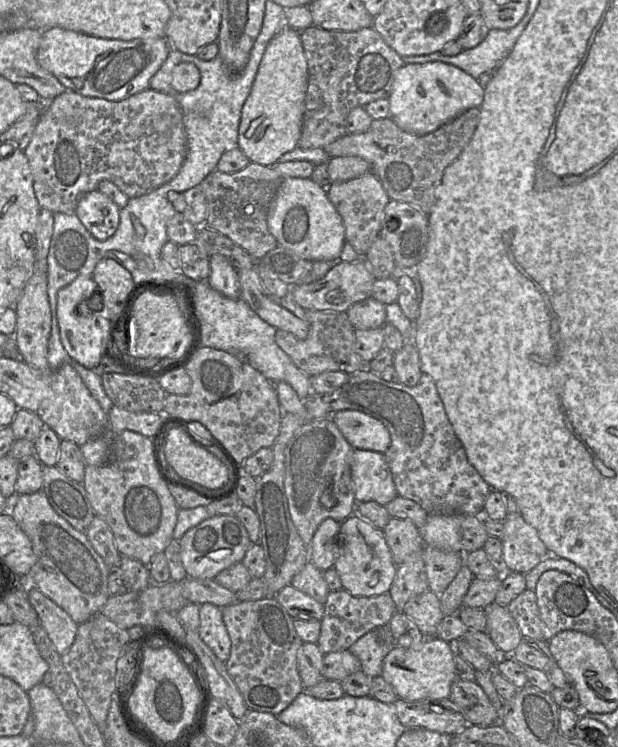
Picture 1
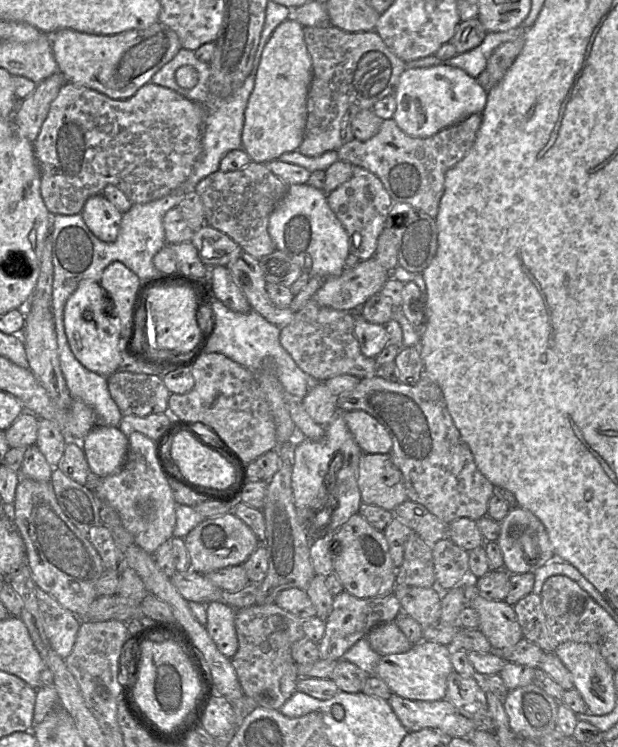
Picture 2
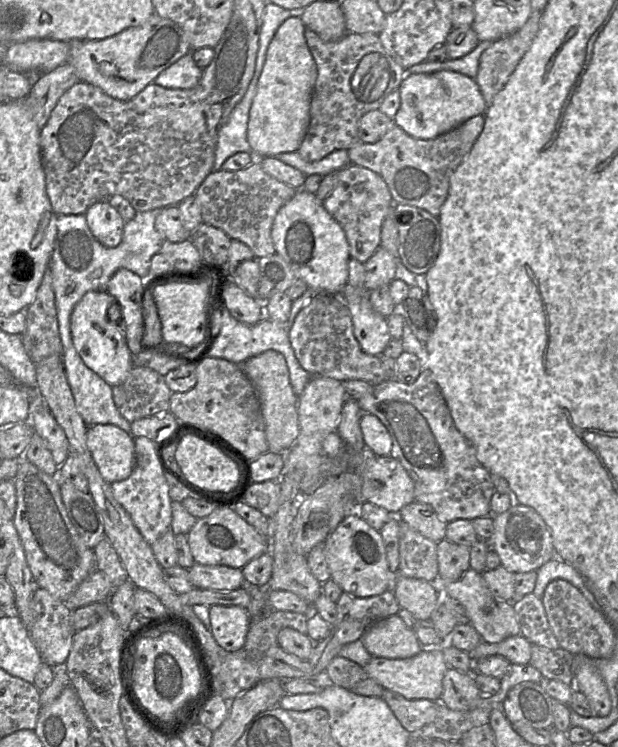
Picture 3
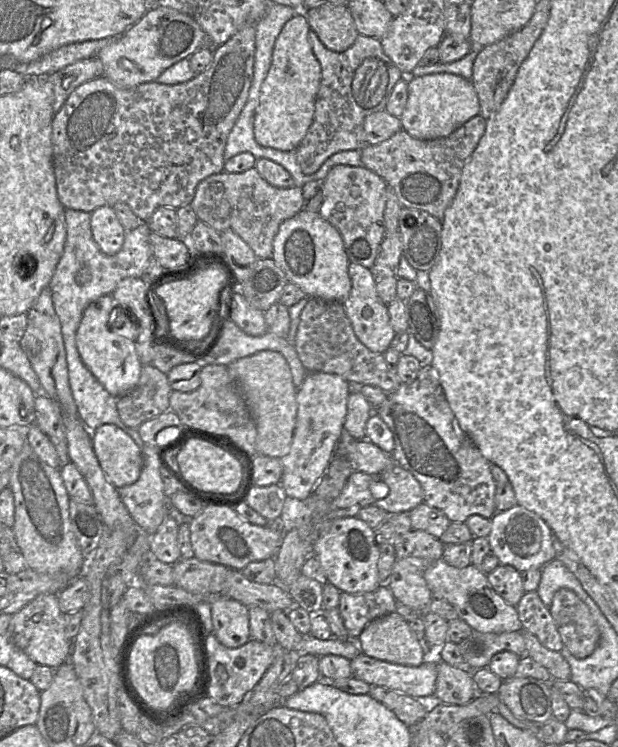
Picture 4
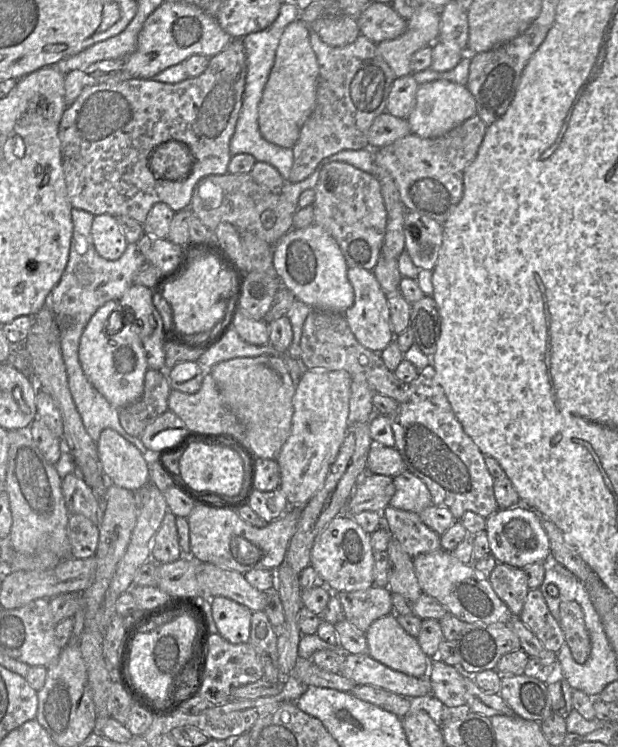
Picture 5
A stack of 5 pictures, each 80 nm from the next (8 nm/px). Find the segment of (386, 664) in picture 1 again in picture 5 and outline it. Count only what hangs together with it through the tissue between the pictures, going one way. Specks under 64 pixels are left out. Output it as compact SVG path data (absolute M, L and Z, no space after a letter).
M346 653L339 674L356 685L371 685L413 699L431 693L426 677L413 677L393 670L368 653Z

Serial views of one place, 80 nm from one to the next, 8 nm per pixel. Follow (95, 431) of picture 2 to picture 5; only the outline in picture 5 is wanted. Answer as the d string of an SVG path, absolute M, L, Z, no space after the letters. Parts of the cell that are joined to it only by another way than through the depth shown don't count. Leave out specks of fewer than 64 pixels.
M111 428L104 429L97 450L109 483L136 491L150 481L149 457Z

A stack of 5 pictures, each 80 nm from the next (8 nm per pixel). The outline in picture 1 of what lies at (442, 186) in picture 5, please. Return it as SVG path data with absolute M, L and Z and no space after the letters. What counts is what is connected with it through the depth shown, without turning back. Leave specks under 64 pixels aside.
M480 107L471 108L458 115L453 120L442 125L437 130L425 134L415 135L401 129L391 117L372 121L369 129L363 133L348 133L323 149L330 156L357 156L366 160L372 172L381 181L390 199L409 203L429 215L435 203L435 191L440 185L445 170L460 156L469 144L480 120Z

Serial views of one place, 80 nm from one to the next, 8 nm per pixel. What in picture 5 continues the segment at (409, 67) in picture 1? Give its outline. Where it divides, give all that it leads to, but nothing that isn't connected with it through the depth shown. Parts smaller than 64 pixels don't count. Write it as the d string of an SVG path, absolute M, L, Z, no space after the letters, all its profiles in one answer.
M435 80L418 86L415 106L407 117L407 122L411 133L422 138L436 138L475 115L477 115L476 102L466 85L448 80Z

